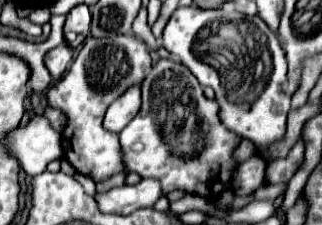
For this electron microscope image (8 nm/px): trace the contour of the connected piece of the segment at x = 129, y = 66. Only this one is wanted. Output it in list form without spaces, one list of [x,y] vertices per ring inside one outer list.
[[[88,36],[68,72],[56,80],[48,92],[46,102],[66,114],[66,126],[62,130],[64,158],[84,176],[92,180],[106,180],[116,172],[124,172],[118,134],[102,128],[102,118],[108,106],[120,98],[128,88],[142,84],[152,68],[148,46],[136,36],[106,36],[102,40]]]

